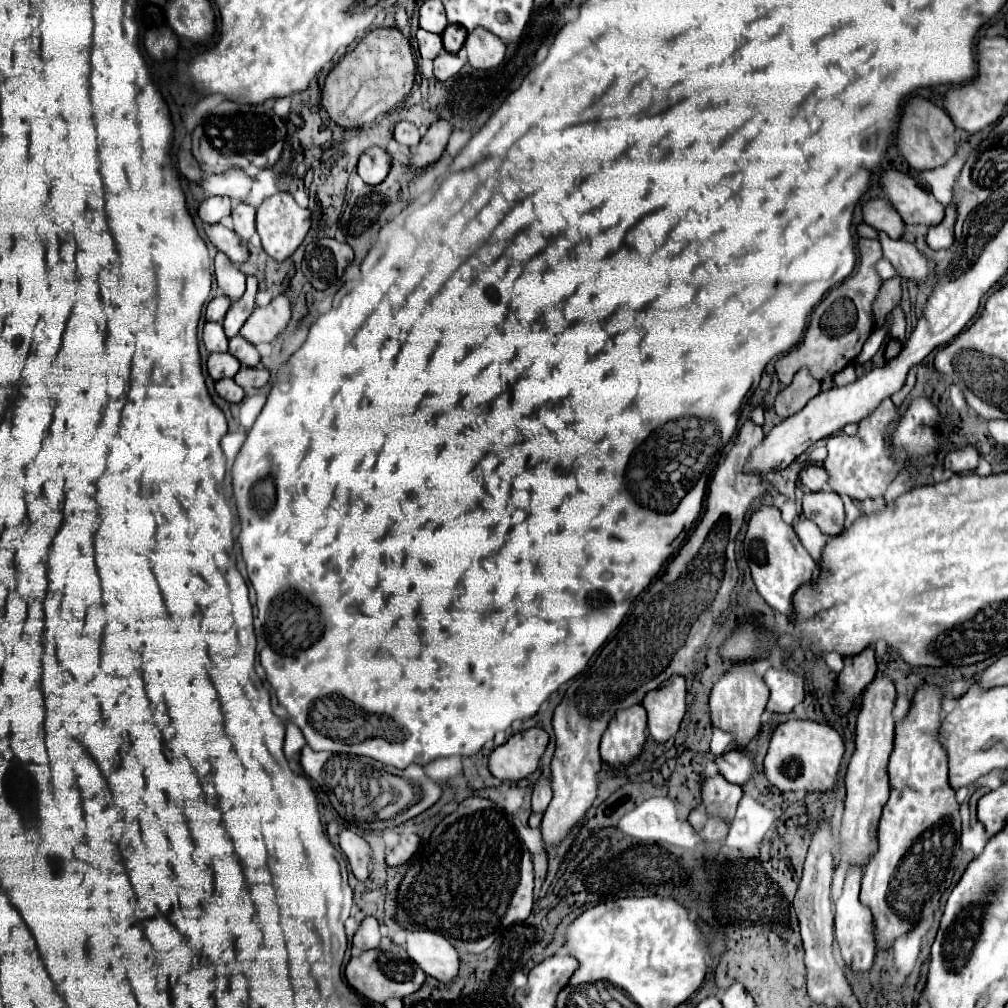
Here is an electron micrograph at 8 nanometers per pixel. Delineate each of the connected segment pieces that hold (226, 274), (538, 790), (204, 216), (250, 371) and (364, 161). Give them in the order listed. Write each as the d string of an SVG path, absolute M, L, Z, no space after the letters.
M216 253L214 267L216 267L214 275L216 275L218 289L230 301L238 301L242 297L242 293L244 293L244 279L246 279L246 275L224 253Z
M540 777L540 779L536 781L534 793L532 793L532 811L534 811L534 813L544 813L546 807L548 807L548 803L550 803L550 799L552 799L550 783L548 783L544 777Z
M208 197L198 207L198 217L208 225L220 223L228 215L230 215L230 199L228 197Z
M240 367L240 371L234 375L234 381L244 389L260 389L268 383L270 373L264 367Z
M370 147L358 161L358 175L368 185L378 185L390 171L390 155L380 147Z

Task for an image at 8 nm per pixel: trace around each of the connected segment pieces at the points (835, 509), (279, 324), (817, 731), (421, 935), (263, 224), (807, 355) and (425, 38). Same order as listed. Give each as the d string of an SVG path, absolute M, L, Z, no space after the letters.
M818 491L804 495L804 515L814 521L826 535L840 535L844 531L844 503L834 491Z
M278 295L272 299L268 307L256 307L248 321L242 325L240 335L252 343L270 343L274 341L290 321L290 301L286 295Z
M790 719L786 723L780 723L772 735L770 749L764 759L764 773L768 781L780 791L824 793L824 791L830 791L836 783L836 775L838 775L844 751L846 747L842 737L830 725Z
M426 931L408 933L406 949L410 959L416 961L426 975L438 979L440 983L450 983L458 977L458 953L442 935Z
M276 193L268 197L256 211L256 231L262 239L262 247L276 261L288 259L304 241L308 229L310 229L310 211L298 207L290 193Z
M860 239L858 251L860 251L860 265L856 275L850 275L842 285L834 287L820 301L820 305L810 315L810 325L806 329L802 343L776 361L776 373L782 385L790 385L792 377L800 367L808 367L818 381L822 381L826 375L840 373L846 365L850 365L858 357L864 341L874 331L876 323L872 307L882 287L882 279L878 277L874 265L882 257L882 247L880 241L876 239Z
M424 29L416 31L416 41L418 41L418 49L422 59L434 59L436 55L440 55L442 47L442 37L436 33L428 33Z

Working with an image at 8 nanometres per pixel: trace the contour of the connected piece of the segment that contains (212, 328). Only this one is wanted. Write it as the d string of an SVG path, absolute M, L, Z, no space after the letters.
M206 323L202 331L202 341L208 353L224 353L228 351L228 339L224 335L222 323Z

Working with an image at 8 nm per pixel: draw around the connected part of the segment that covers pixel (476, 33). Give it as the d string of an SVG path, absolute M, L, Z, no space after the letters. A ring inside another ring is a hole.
M484 27L470 31L464 47L468 51L468 61L474 69L492 69L500 65L506 51L504 41L500 37L494 37L494 33Z

